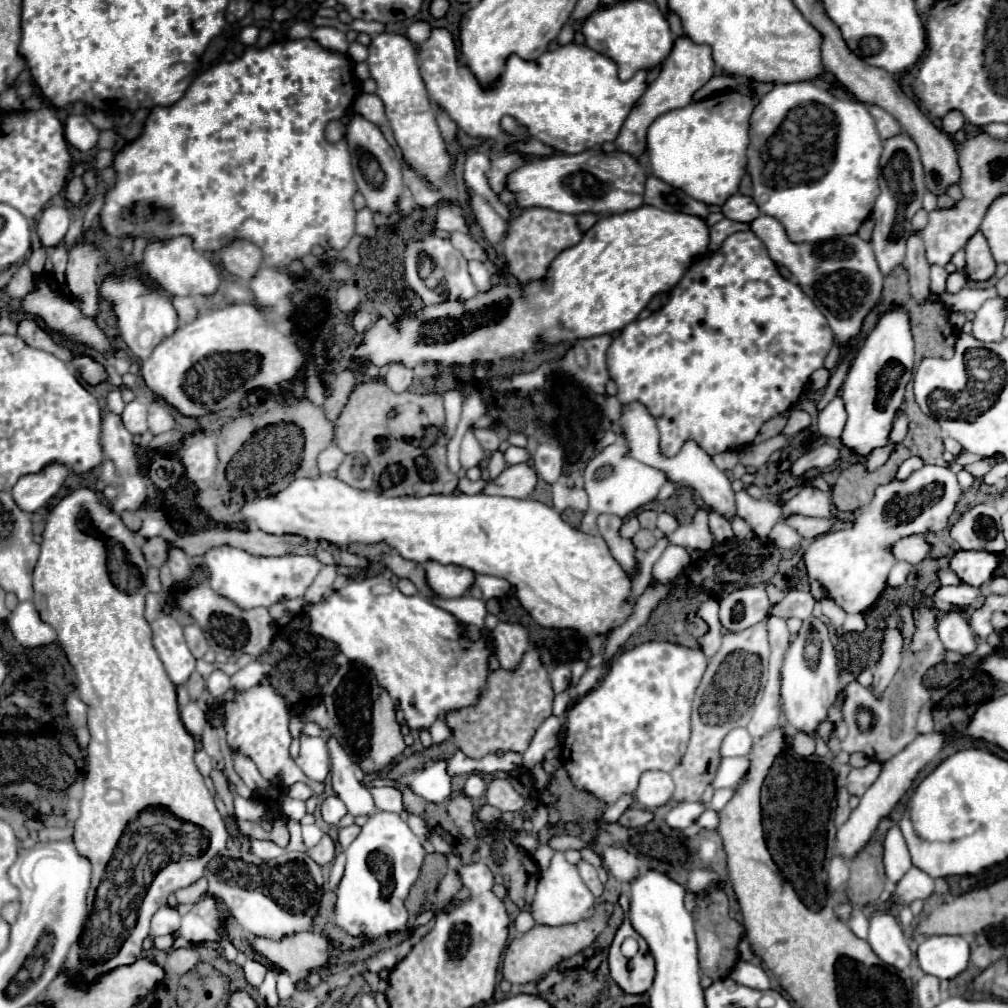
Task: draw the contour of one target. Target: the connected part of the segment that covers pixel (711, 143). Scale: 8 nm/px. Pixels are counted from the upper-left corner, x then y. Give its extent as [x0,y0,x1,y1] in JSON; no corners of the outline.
[647,92,749,206]

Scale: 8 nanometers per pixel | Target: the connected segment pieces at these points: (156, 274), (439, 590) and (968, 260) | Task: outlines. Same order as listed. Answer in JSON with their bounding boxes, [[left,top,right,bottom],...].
[[143,238,219,296],[423,560,475,598],[965,230,995,282]]

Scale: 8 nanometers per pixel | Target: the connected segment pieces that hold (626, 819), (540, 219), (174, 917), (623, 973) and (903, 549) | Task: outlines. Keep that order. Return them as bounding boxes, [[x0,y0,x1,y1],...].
[[617,810,653,828],[503,208,583,282],[151,906,181,936],[609,892,655,994],[893,536,933,564]]

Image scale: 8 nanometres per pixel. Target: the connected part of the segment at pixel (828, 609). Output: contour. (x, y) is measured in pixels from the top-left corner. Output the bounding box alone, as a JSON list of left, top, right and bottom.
[821,600,845,628]

